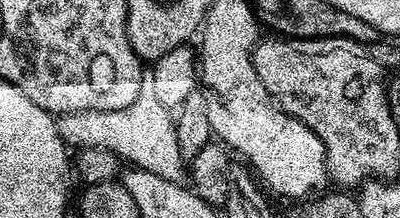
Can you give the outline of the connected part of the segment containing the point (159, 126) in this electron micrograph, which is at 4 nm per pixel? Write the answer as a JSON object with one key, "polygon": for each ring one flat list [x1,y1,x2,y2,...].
{"polygon":[[153,68,143,70,136,100,124,109,82,110,59,116,57,131,61,139,67,146,76,149,84,147,108,149,121,160,130,161,128,163,135,168,148,170,164,179,179,182,186,171,186,160,180,153,173,114,157,100,152,73]]}

